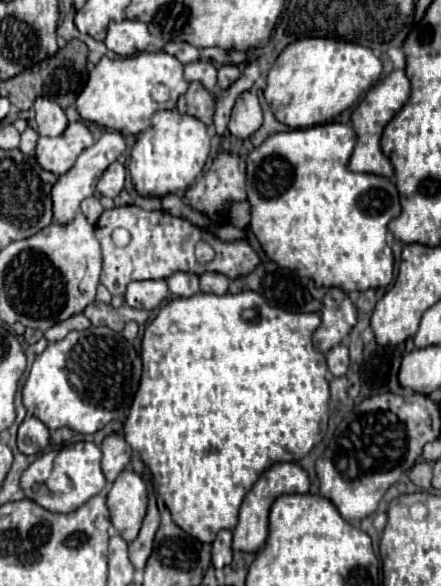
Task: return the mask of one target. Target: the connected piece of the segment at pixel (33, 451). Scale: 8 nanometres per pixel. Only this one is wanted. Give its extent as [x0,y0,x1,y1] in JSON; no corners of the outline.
[18,416,50,456]

